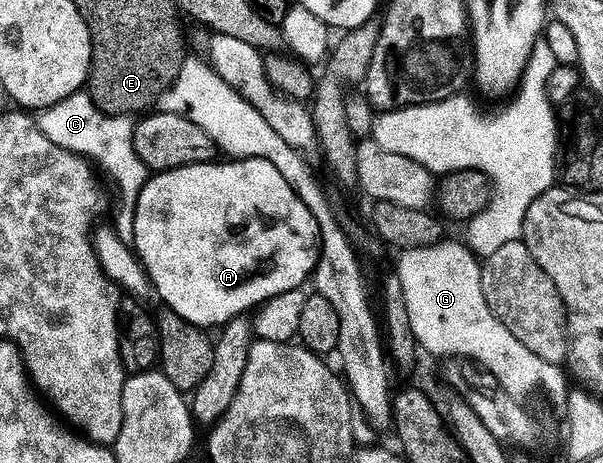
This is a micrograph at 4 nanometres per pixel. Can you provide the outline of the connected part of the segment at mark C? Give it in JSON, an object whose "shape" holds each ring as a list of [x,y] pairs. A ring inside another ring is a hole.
{"shape":[[[80,91],[63,100],[60,104],[44,110],[37,119],[37,124],[42,133],[57,146],[86,158],[96,166],[101,165],[117,182],[119,187],[119,207],[115,213],[114,231],[117,233],[120,241],[125,245],[134,246],[136,241],[136,204],[138,203],[141,191],[144,190],[151,178],[151,170],[147,164],[140,159],[135,151],[135,126],[134,120],[127,115],[108,114],[94,103],[94,98],[90,92]]]}

